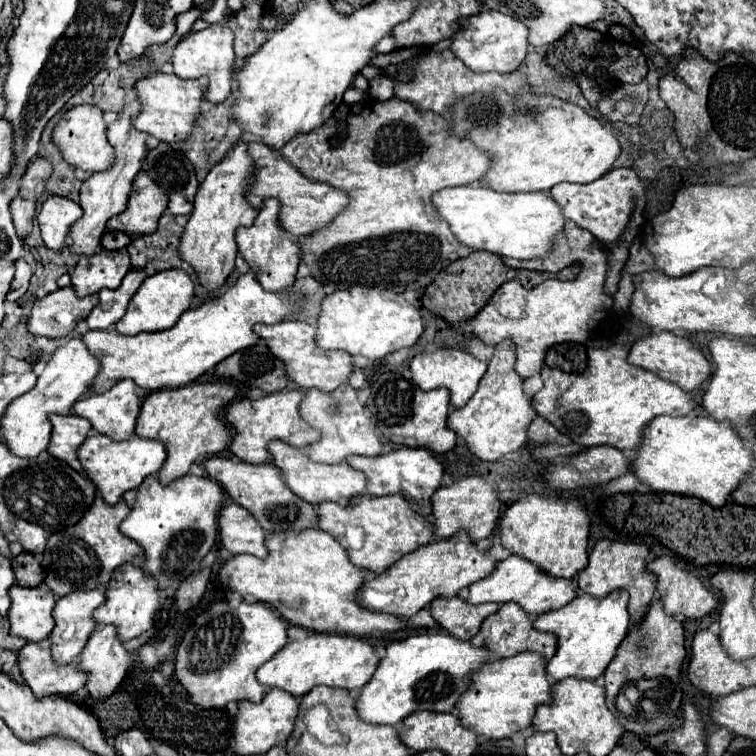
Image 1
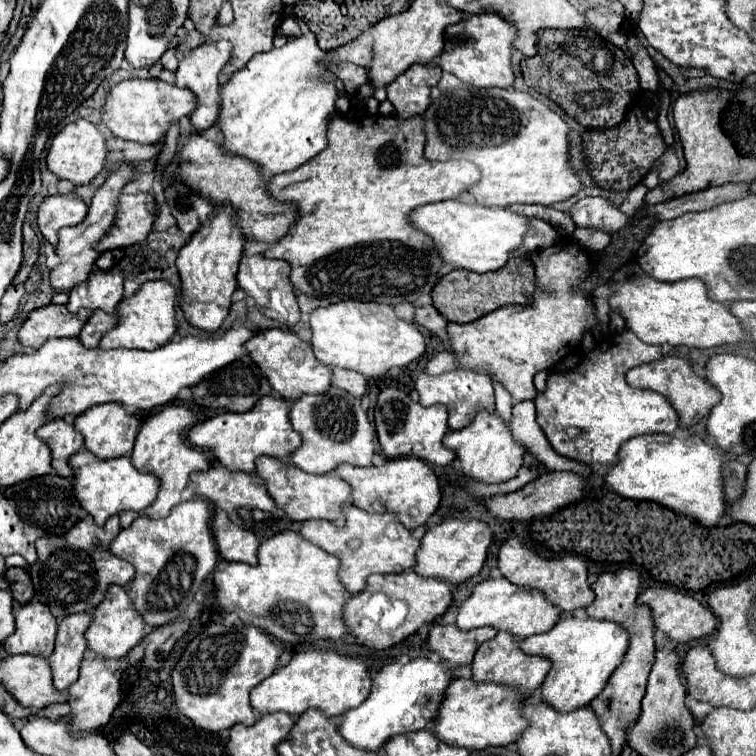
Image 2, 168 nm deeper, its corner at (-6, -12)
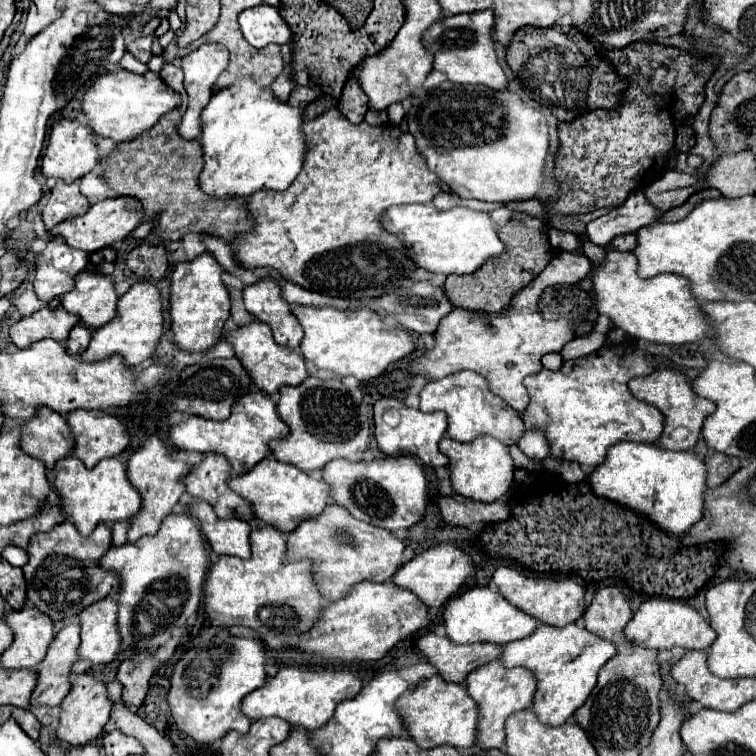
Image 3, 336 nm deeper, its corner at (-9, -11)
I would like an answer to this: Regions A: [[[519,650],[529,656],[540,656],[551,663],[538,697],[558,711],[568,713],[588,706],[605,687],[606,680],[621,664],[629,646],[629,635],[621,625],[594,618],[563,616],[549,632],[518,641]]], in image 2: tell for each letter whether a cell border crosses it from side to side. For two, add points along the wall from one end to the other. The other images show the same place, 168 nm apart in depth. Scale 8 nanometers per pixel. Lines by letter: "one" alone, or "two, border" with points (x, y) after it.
A: one

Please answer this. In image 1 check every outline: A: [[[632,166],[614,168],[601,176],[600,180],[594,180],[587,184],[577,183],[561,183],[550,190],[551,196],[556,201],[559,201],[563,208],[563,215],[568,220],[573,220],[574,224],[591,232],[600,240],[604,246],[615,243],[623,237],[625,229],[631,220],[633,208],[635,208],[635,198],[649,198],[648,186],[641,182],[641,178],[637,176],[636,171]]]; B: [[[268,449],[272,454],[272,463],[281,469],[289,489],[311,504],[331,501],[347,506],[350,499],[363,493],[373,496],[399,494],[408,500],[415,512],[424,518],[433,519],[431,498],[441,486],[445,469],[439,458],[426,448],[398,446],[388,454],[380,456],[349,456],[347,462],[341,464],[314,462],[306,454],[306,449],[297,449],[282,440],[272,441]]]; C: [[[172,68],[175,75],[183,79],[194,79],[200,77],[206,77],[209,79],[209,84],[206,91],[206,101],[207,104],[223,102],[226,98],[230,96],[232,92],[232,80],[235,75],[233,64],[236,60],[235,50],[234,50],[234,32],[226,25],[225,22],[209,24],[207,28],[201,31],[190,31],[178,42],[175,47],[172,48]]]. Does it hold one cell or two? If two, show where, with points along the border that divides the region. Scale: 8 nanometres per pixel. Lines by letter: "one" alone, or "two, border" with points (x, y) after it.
A: one
B: two, border (346, 463), (358, 469), (364, 475), (366, 478), (366, 492)
C: one

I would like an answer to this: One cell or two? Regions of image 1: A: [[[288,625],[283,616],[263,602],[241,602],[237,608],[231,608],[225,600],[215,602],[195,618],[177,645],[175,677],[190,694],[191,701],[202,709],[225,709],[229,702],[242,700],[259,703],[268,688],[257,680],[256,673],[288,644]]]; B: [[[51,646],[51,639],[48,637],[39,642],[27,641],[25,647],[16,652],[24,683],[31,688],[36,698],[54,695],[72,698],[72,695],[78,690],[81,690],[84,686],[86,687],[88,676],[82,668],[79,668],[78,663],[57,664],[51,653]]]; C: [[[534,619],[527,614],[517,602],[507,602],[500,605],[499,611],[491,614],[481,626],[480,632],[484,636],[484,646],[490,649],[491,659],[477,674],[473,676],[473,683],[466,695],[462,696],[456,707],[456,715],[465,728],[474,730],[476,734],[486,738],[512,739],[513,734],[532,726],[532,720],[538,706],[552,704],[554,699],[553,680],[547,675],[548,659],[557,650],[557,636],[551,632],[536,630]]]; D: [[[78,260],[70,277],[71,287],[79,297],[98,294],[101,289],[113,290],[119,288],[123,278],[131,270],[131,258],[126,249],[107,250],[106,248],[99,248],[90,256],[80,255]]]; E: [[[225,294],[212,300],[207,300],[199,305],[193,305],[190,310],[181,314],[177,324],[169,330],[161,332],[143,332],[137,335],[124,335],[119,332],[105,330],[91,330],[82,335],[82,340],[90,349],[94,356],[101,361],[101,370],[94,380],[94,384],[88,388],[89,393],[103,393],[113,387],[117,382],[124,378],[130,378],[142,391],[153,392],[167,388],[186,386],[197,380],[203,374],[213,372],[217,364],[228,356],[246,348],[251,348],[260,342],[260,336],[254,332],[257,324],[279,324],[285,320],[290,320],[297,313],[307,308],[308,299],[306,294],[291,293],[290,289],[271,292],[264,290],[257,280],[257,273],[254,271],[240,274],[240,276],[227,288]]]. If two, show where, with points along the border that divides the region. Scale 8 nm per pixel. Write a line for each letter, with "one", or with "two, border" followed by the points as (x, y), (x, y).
A: one
B: one
C: two, border (492, 657), (509, 657), (524, 650), (533, 650), (541, 652), (548, 658)
D: one
E: one

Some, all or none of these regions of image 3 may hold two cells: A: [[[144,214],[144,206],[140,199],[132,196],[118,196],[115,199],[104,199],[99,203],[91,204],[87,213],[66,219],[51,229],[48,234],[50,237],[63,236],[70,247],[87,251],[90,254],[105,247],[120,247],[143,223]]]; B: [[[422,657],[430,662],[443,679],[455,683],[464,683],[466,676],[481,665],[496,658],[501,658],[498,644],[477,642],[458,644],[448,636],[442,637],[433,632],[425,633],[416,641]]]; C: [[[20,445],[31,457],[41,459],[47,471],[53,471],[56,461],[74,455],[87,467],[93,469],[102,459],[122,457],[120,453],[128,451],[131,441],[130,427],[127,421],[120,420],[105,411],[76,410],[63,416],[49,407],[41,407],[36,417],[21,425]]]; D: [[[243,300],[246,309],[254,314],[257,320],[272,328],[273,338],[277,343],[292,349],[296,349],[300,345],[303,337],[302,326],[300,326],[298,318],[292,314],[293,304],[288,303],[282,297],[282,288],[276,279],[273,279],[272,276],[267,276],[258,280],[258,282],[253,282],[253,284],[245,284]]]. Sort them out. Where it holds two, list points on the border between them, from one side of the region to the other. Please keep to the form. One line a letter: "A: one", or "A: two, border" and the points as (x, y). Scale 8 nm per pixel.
A: one
B: one
C: two, border (65, 416), (65, 421), (73, 435), (74, 446), (71, 453)
D: one

